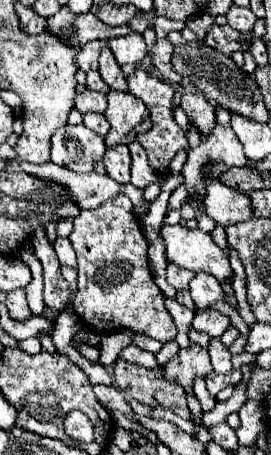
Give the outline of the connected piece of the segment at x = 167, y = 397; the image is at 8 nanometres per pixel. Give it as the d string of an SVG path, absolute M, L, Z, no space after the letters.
M116 360L114 368L114 382L116 388L122 390L126 396L138 400L150 408L164 408L178 414L184 420L190 420L188 400L178 388L178 384L166 384L156 370L148 370L144 366L126 364L124 360Z

